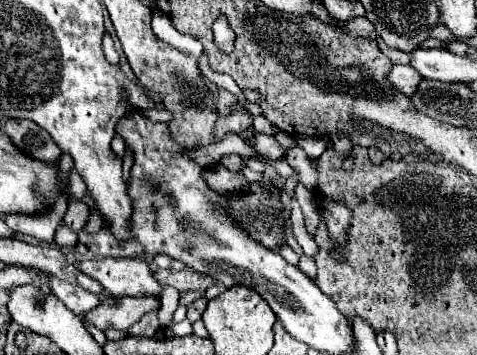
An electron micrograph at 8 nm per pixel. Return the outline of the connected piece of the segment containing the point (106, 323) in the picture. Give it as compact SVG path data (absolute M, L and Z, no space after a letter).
M105 292L101 296L103 296L103 304L99 304L99 308L95 308L95 312L87 312L87 316L83 316L83 320L87 324L91 324L99 330L107 330L107 328L129 330L129 326L135 324L145 312L159 306L159 300L155 300L151 296L115 298L109 294L105 296Z

